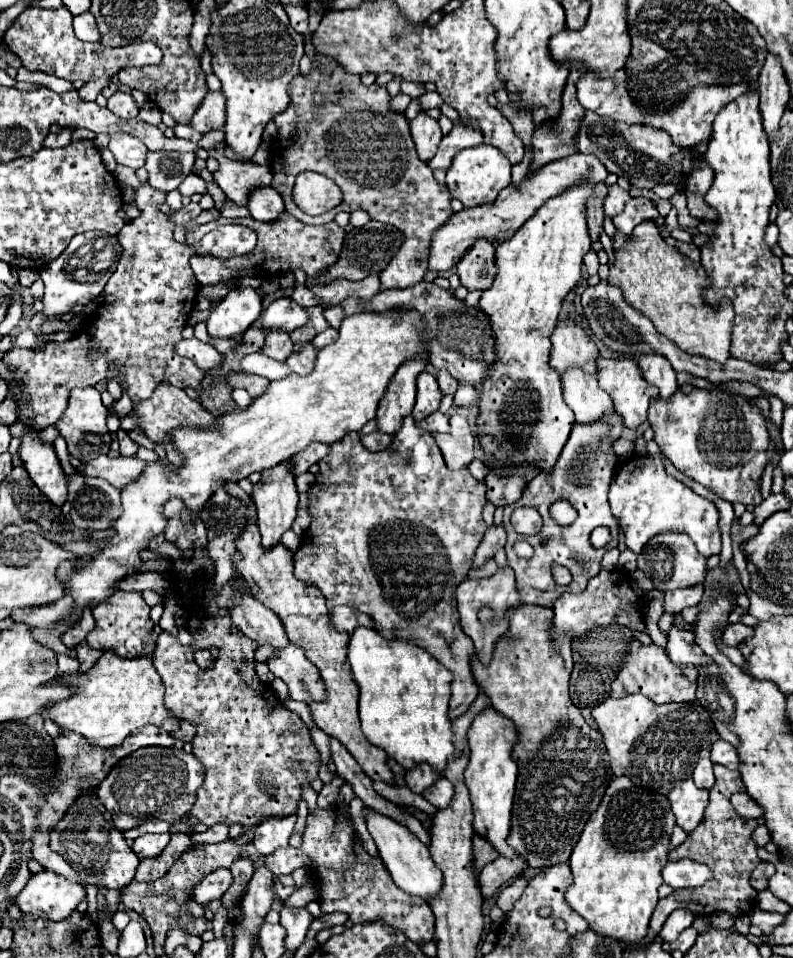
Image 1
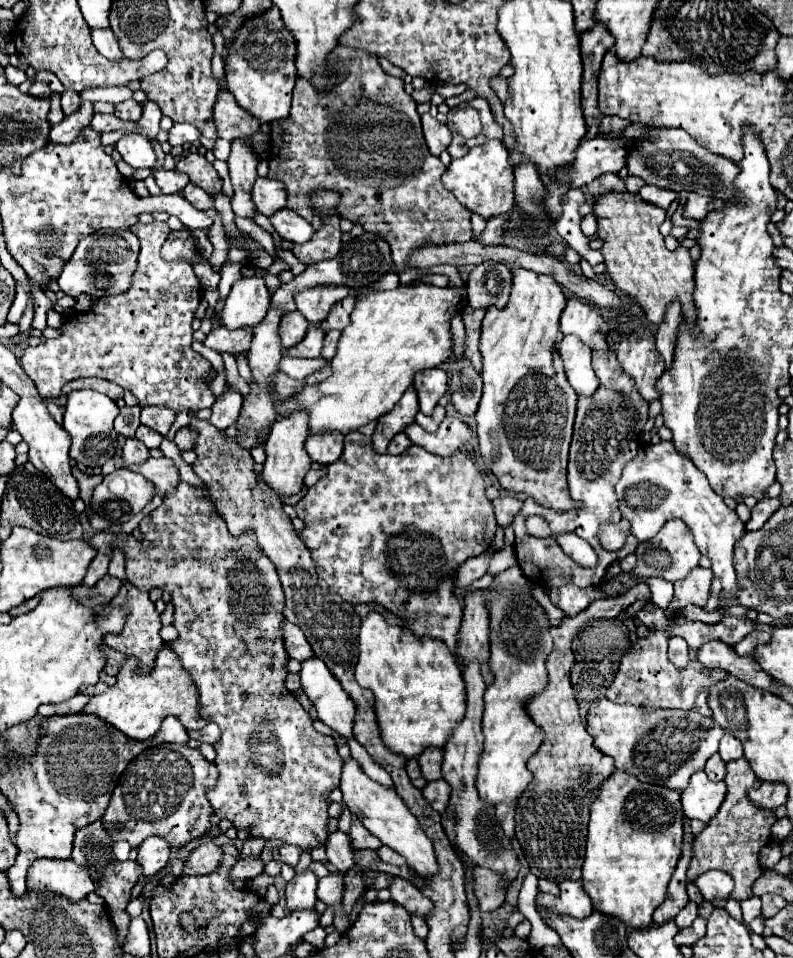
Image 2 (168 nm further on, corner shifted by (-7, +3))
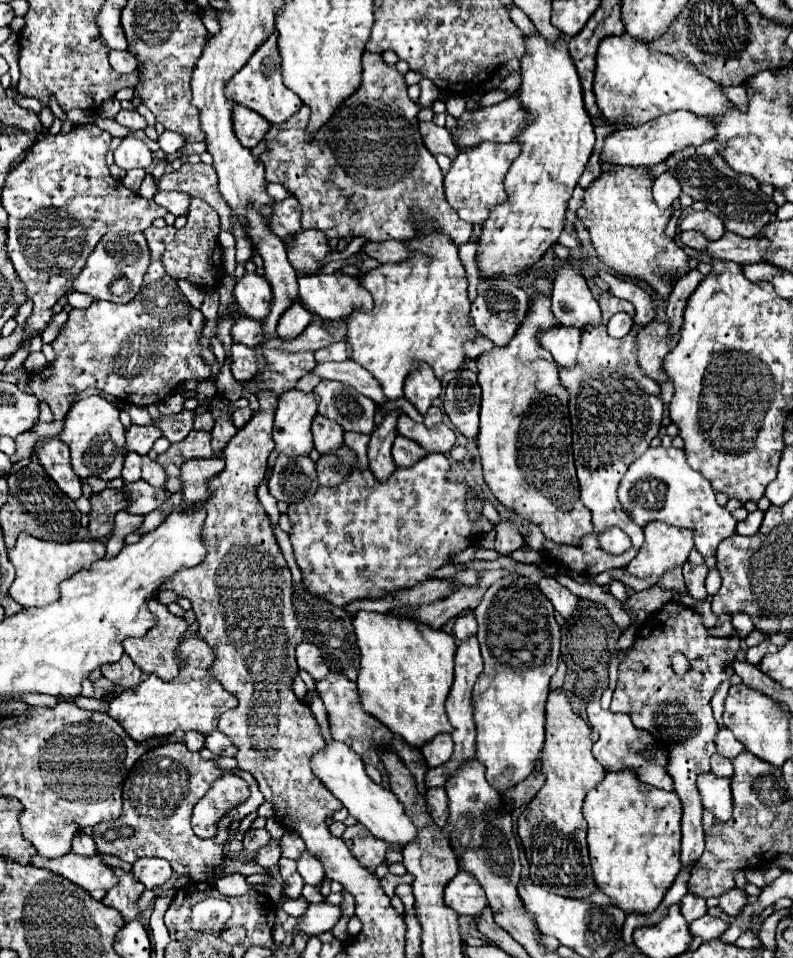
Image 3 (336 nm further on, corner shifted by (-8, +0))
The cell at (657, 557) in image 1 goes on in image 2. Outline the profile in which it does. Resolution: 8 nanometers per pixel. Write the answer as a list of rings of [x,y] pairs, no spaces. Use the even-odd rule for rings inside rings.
[[[669,520],[655,536],[653,540],[641,542],[635,550],[637,554],[637,566],[633,568],[633,574],[639,578],[649,578],[649,576],[659,576],[669,582],[683,580],[693,568],[699,566],[701,552],[693,540],[693,534],[689,532],[689,526],[683,520]]]

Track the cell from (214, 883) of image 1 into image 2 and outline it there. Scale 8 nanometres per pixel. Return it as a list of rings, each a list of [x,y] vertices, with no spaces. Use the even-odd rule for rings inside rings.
[[[239,858],[237,860],[237,864],[231,868],[231,872],[229,872],[229,880],[231,882],[237,882],[237,880],[241,880],[241,882],[249,882],[249,880],[253,880],[255,876],[259,876],[263,872],[263,862],[261,862],[261,858],[255,858],[255,860],[243,860],[243,858]]]

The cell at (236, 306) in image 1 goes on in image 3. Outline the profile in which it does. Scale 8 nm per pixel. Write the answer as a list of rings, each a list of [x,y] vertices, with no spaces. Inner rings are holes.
[[[244,273],[244,277],[236,283],[234,297],[246,317],[266,319],[270,313],[270,283],[258,273]]]

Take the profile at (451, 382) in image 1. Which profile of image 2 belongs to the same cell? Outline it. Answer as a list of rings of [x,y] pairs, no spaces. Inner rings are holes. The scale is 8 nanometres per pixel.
[[[469,368],[467,374],[453,372],[451,374],[451,402],[459,414],[469,416],[477,412],[481,398],[481,376]]]

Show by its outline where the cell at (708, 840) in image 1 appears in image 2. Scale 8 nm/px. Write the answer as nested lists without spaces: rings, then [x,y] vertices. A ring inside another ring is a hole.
[[[745,758],[733,760],[727,764],[727,796],[719,808],[719,812],[709,820],[705,830],[695,836],[693,840],[693,860],[689,868],[696,868],[696,872],[687,872],[687,879],[693,882],[697,876],[711,869],[723,870],[735,880],[735,890],[731,892],[731,898],[737,902],[753,896],[753,882],[763,874],[759,866],[759,850],[769,842],[771,838],[771,826],[777,820],[775,812],[765,812],[761,808],[755,808],[749,804],[747,792],[751,788],[757,788],[761,782],[753,774],[751,766]]]

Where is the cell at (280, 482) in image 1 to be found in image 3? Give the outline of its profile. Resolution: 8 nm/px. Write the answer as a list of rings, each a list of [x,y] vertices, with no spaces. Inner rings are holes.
[[[292,389],[282,393],[274,417],[274,443],[276,453],[288,457],[308,455],[312,451],[310,425],[318,409],[318,397]]]

